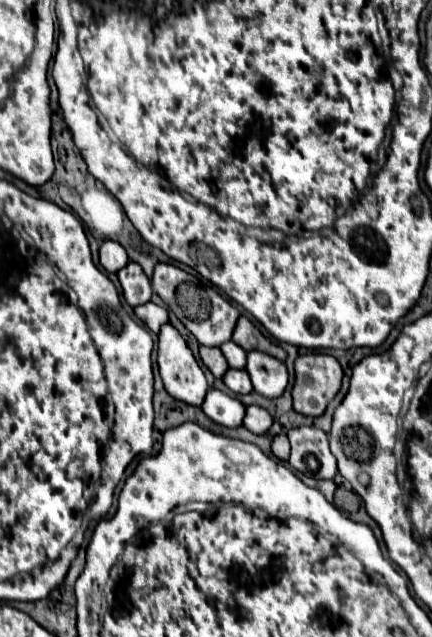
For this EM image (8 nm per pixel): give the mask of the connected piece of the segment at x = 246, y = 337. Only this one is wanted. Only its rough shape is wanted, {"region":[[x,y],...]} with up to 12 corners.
{"region":[[248,317],[238,319],[232,341],[244,351],[286,359],[286,351],[256,329]]}

